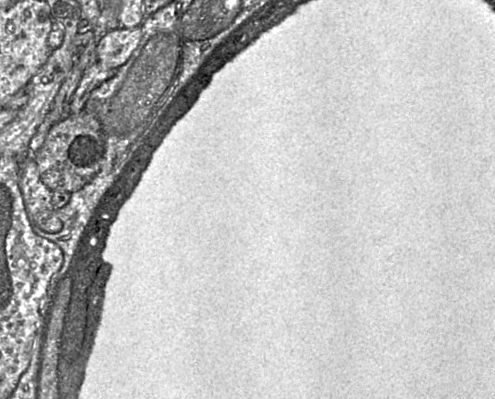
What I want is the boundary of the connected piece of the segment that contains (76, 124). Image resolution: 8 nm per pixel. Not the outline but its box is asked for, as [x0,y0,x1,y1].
[31,110,104,191]

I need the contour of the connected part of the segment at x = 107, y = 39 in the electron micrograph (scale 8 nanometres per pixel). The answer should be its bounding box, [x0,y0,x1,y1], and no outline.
[97,26,141,70]

